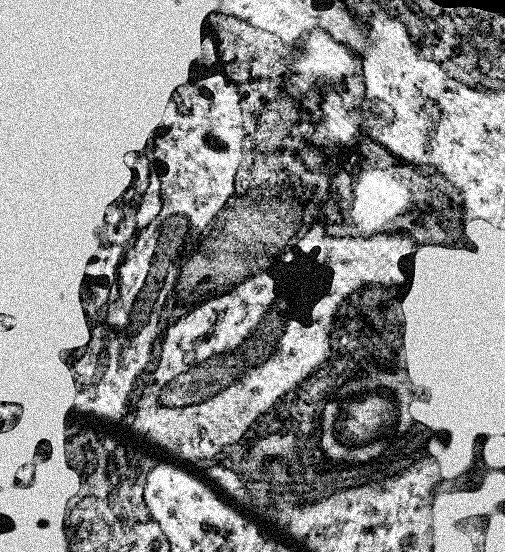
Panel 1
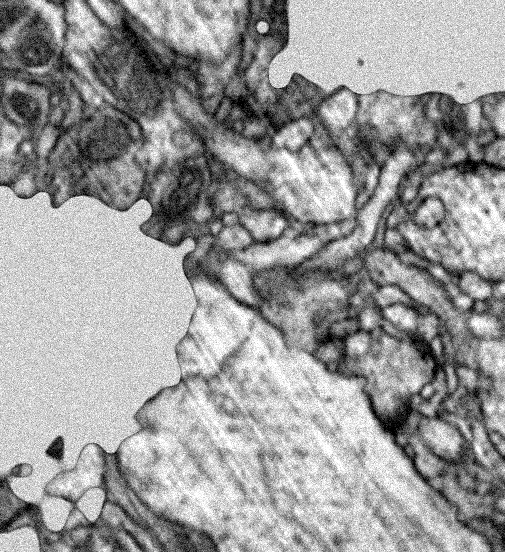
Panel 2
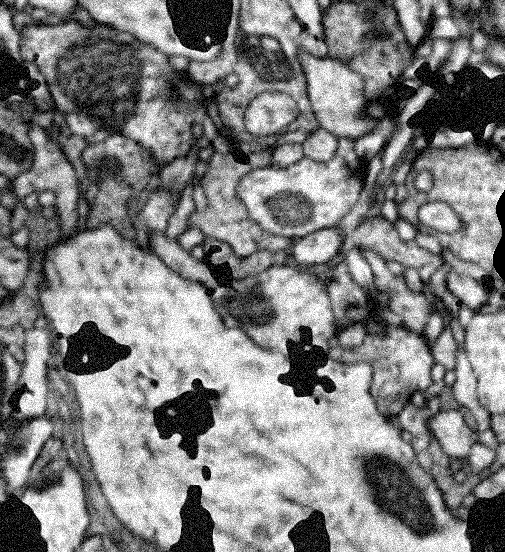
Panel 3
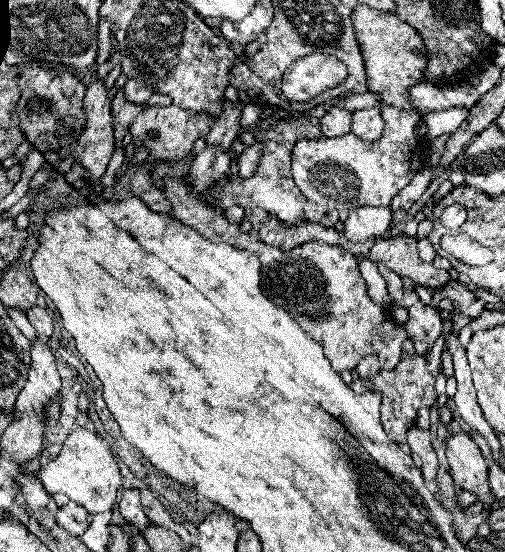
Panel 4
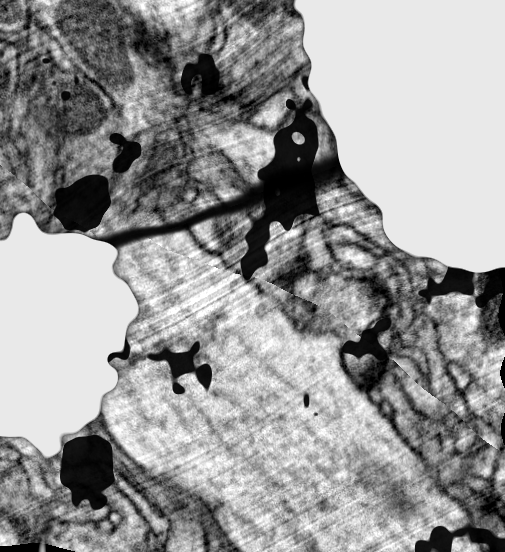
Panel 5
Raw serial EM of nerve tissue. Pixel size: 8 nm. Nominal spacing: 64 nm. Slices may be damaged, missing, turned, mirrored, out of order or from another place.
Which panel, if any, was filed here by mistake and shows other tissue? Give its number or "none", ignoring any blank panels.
1

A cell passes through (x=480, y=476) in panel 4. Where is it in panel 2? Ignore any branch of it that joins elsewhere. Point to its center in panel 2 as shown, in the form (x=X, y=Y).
(x=442, y=439)

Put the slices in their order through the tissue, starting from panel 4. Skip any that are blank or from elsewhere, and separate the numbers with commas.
4, 3, 5, 2

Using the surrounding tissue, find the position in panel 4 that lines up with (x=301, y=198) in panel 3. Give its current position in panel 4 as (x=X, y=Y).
(x=346, y=172)

